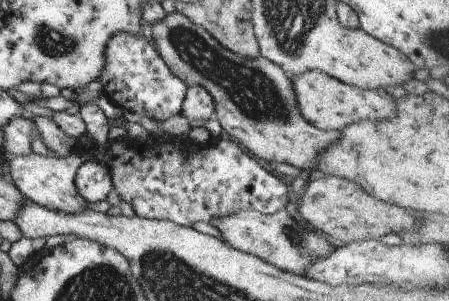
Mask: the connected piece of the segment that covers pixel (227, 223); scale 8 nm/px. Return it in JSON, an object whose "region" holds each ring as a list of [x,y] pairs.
{"region":[[[245,209],[210,223],[217,227],[227,245],[233,249],[254,255],[269,265],[296,276],[305,276],[306,269],[315,260],[328,256],[335,249],[323,234],[301,227],[285,209],[269,215]]]}

